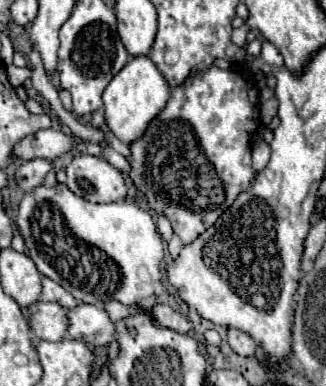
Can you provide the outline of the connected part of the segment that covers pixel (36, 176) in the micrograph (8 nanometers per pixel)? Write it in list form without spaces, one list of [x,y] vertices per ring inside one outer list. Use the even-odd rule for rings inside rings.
[[[30,159],[24,161],[20,165],[20,169],[16,171],[16,183],[20,185],[22,191],[30,191],[36,189],[38,185],[42,185],[44,177],[52,171],[52,163],[46,159]]]

